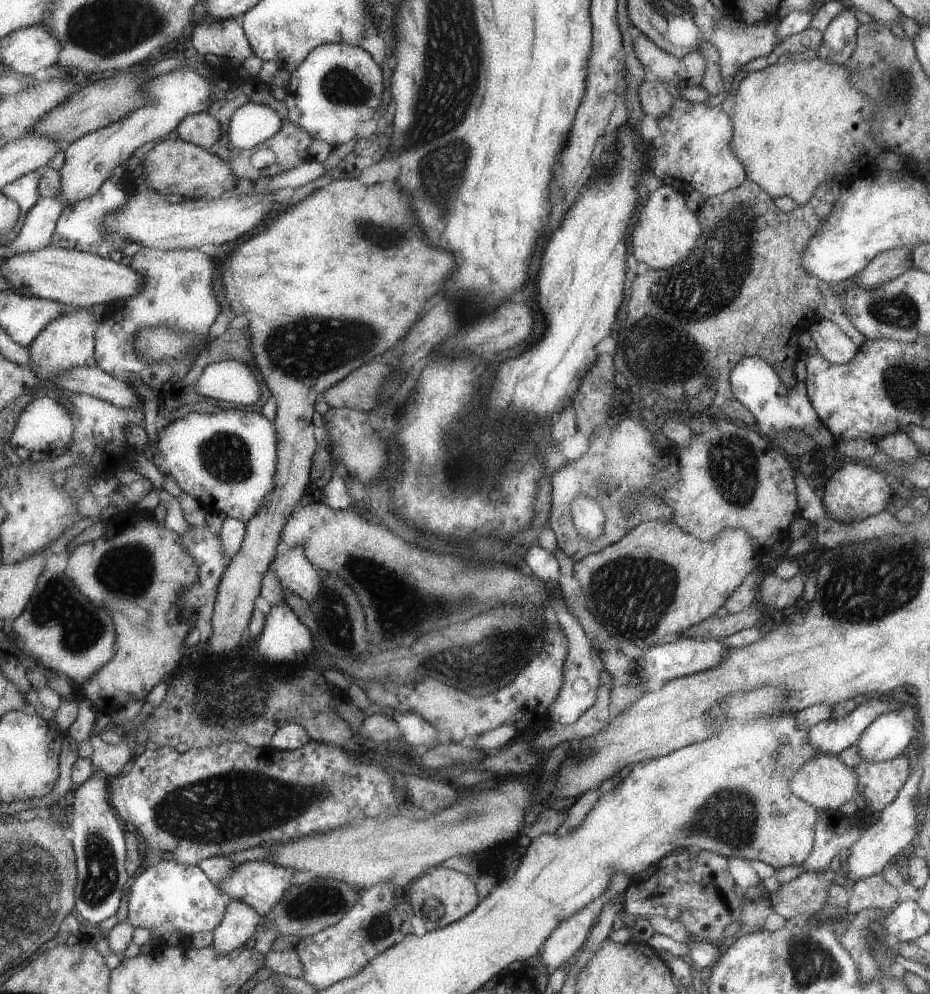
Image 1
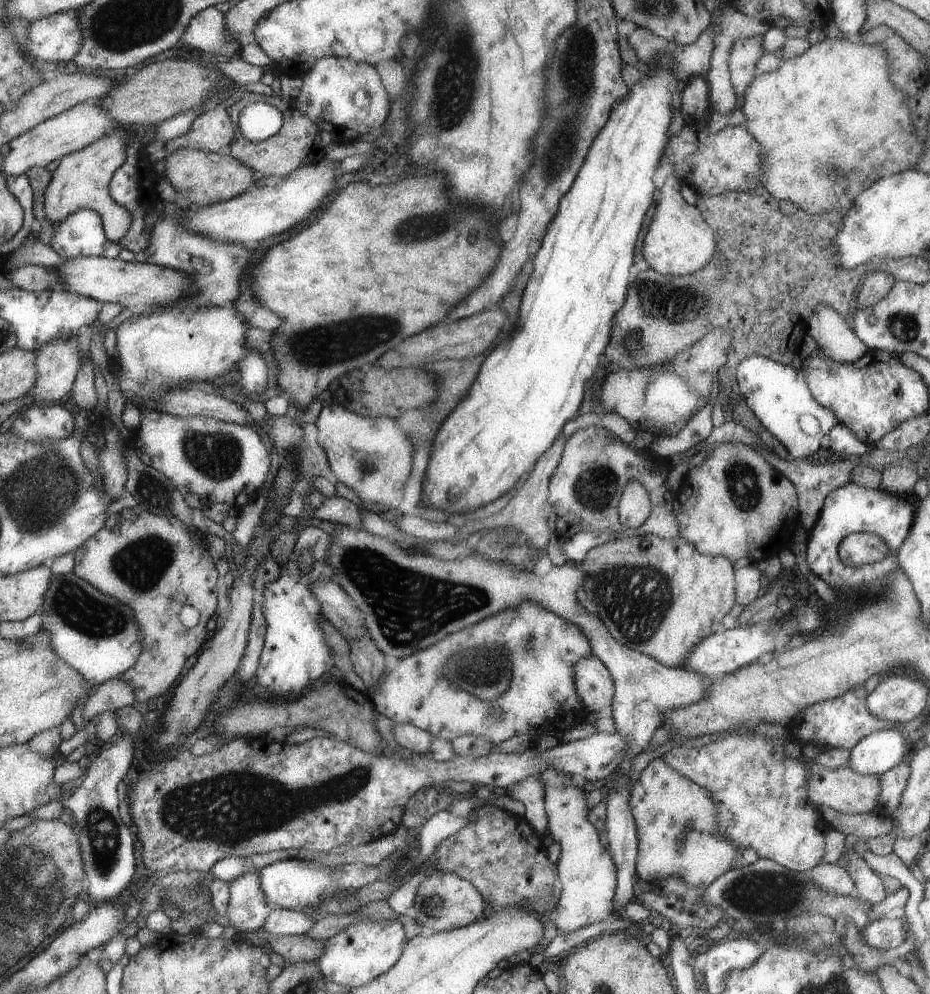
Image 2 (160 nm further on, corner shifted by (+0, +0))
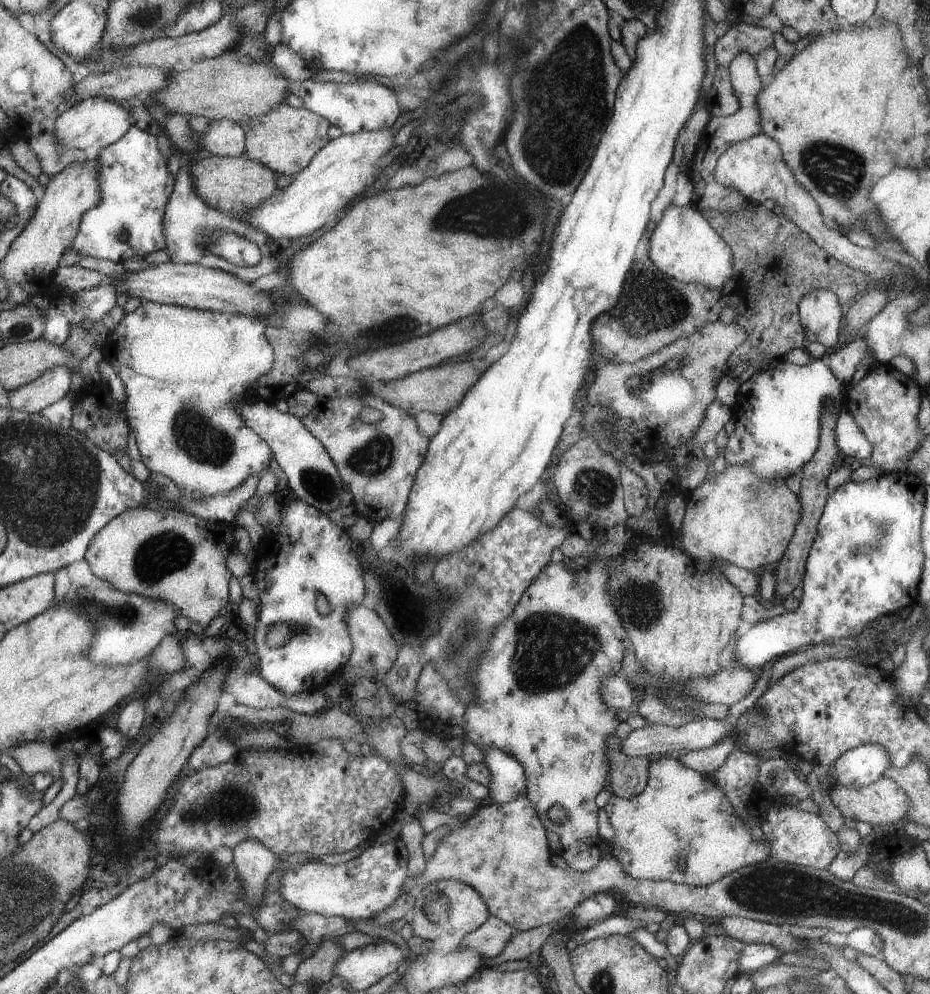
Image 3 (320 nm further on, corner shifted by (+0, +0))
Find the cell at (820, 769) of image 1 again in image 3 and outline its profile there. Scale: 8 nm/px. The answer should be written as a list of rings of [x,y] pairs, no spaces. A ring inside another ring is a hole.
[[[882,776],[871,785],[855,788],[835,784],[830,786],[828,795],[841,815],[852,818],[854,821],[869,822],[872,826],[895,825],[896,822],[905,818],[905,812],[909,808],[907,796],[903,790],[892,779]]]

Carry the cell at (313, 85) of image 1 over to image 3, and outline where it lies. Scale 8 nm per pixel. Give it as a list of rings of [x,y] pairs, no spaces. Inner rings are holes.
[[[311,79],[294,83],[294,92],[301,102],[303,109],[313,111],[326,118],[330,125],[340,128],[342,134],[359,131],[374,131],[390,128],[399,116],[399,108],[395,102],[393,89],[386,88],[375,82],[357,80],[346,84],[333,82],[315,82]]]

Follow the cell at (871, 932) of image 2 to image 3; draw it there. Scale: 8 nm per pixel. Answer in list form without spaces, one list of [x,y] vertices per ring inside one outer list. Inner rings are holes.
[[[867,927],[852,930],[851,933],[843,934],[843,936],[833,934],[829,929],[829,932],[825,931],[817,940],[840,950],[843,947],[851,948],[857,952],[857,955],[869,955],[872,957],[879,954],[883,946],[881,937],[873,929]]]

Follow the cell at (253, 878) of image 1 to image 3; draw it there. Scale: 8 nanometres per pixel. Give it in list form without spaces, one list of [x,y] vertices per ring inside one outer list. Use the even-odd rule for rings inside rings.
[[[399,833],[396,837],[387,840],[383,843],[373,843],[371,846],[368,846],[365,850],[363,850],[359,855],[355,856],[354,858],[350,859],[349,861],[339,864],[339,865],[328,865],[325,863],[313,863],[308,862],[304,864],[304,866],[300,865],[291,865],[284,874],[284,878],[282,879],[282,885],[281,885],[281,892],[282,895],[285,897],[285,900],[288,900],[289,902],[293,903],[293,906],[296,906],[299,910],[305,912],[305,913],[317,913],[318,915],[324,916],[325,918],[329,916],[342,916],[346,921],[356,921],[356,920],[367,920],[369,917],[375,917],[376,914],[381,913],[385,909],[388,908],[389,905],[392,904],[393,901],[395,901],[402,892],[402,887],[404,886],[404,883],[406,882],[406,879],[408,878],[407,875],[407,860],[409,860],[409,856],[407,855],[407,849],[405,849],[405,843],[401,841],[401,838],[399,838]]]

